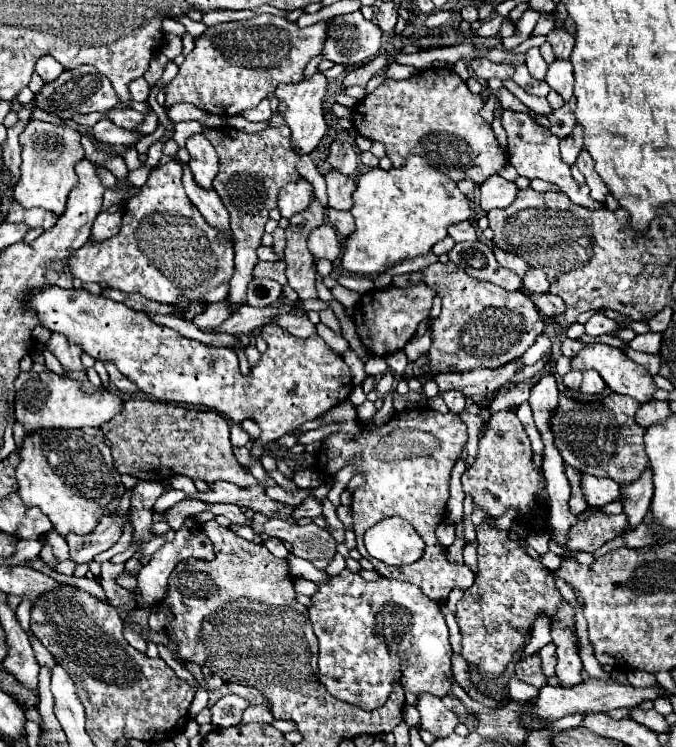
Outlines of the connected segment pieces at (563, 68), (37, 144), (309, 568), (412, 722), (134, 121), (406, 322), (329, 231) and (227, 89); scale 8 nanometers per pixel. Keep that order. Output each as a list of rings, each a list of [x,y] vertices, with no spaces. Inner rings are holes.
[[[555,60],[547,68],[547,84],[563,96],[567,102],[573,96],[573,68],[569,66],[569,60]]]
[[[31,120],[19,140],[23,148],[23,164],[21,164],[21,180],[15,186],[15,200],[25,208],[39,206],[49,208],[55,214],[63,214],[67,196],[77,184],[73,168],[77,160],[83,158],[79,130],[67,124],[49,124],[41,120]]]
[[[292,553],[287,556],[287,561],[290,566],[290,574],[294,578],[311,580],[311,582],[315,582],[315,584],[325,578],[325,572],[323,572],[323,570],[317,570],[311,562],[299,558]]]
[[[406,703],[405,708],[404,708],[404,721],[407,723],[407,725],[411,727],[416,727],[419,729],[421,727],[421,720],[420,720],[420,715],[417,709]]]
[[[113,108],[107,112],[107,118],[119,126],[119,128],[125,128],[125,130],[131,130],[131,128],[137,128],[137,124],[143,122],[143,114],[141,112],[135,112],[131,108]]]
[[[419,270],[409,274],[407,288],[397,288],[389,284],[385,290],[371,290],[371,292],[363,294],[361,300],[354,306],[353,320],[360,341],[372,356],[383,357],[397,350],[403,350],[403,346],[415,336],[419,322],[429,318],[435,290],[423,282],[421,270]]]
[[[323,224],[323,226],[315,228],[311,232],[307,244],[309,244],[309,250],[315,258],[327,258],[327,260],[333,262],[341,254],[339,234],[329,224]]]
[[[271,14],[253,16],[251,20],[241,22],[225,22],[209,26],[199,38],[195,38],[193,52],[187,54],[185,62],[179,68],[179,74],[167,86],[163,110],[167,112],[177,102],[195,104],[197,108],[217,116],[237,116],[247,108],[255,108],[263,98],[275,92],[277,84],[281,82],[291,84],[303,78],[307,62],[317,54],[321,54],[325,30],[327,30],[325,22],[317,22],[309,28],[299,28],[297,24],[285,20],[283,16]],[[243,54],[245,58],[249,58],[251,66],[243,66],[241,60]]]

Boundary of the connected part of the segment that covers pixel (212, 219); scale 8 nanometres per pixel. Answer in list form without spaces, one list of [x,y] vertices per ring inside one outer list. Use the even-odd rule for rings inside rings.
[[[185,164],[185,172],[183,172],[183,186],[185,186],[189,200],[197,206],[197,210],[207,220],[207,224],[219,232],[225,232],[227,238],[233,240],[233,232],[229,226],[229,212],[223,206],[219,194],[215,190],[201,190],[201,186],[197,186],[193,182],[193,174],[189,174],[187,164]]]

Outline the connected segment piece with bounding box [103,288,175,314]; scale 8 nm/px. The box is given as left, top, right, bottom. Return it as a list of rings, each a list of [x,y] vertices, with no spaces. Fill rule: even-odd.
[[[105,288],[103,290],[103,296],[105,298],[111,298],[111,300],[117,300],[129,308],[135,308],[135,310],[141,310],[145,314],[173,314],[173,306],[169,304],[157,304],[141,294],[127,294],[127,292],[119,292],[119,290],[113,290],[113,288]]]

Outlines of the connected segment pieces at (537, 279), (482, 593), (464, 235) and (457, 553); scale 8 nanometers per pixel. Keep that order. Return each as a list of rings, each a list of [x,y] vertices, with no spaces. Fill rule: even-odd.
[[[529,268],[527,274],[525,274],[525,278],[523,278],[523,282],[525,282],[525,288],[527,290],[533,290],[533,294],[535,292],[549,292],[547,276],[539,268]]]
[[[483,522],[475,528],[477,532],[477,554],[479,554],[479,576],[475,578],[475,584],[467,590],[467,596],[457,602],[457,622],[461,626],[463,636],[463,658],[469,664],[475,664],[475,668],[481,674],[479,686],[485,686],[487,682],[497,680],[505,666],[513,660],[513,654],[525,644],[525,636],[533,622],[539,618],[541,612],[545,612],[549,618],[555,618],[555,610],[561,602],[561,594],[549,574],[549,570],[525,554],[525,550],[509,538],[507,530],[499,530],[489,522]]]
[[[465,220],[465,222],[461,222],[461,224],[453,224],[453,226],[449,226],[449,236],[451,236],[455,242],[465,242],[465,240],[469,240],[469,242],[477,242],[475,226],[473,226],[469,220]]]
[[[455,538],[455,542],[449,546],[449,562],[463,562],[463,548],[465,548],[465,538]]]

